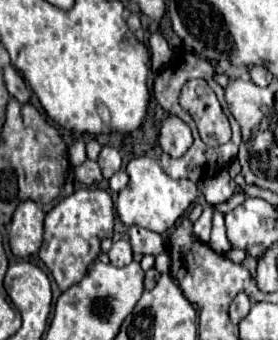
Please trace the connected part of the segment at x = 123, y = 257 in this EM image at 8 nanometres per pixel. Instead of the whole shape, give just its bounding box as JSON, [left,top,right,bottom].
[109,240,133,266]

